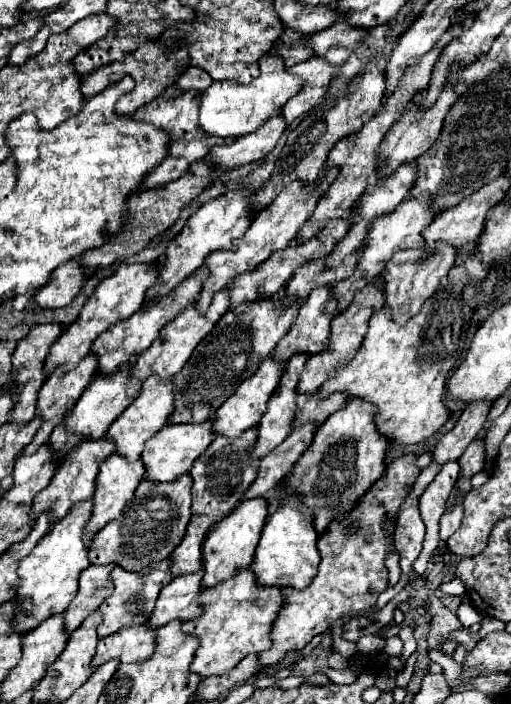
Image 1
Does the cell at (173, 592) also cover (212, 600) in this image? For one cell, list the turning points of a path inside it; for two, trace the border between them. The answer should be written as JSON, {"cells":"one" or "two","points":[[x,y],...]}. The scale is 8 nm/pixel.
{"cells":"two","points":[[184,621],[198,618],[203,614],[204,608],[198,599],[202,589]]}

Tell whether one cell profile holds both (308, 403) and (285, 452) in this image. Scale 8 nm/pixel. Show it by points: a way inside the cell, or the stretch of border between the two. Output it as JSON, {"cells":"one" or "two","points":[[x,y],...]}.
{"cells":"two","points":[[294,427],[302,426],[304,423],[307,422],[318,422],[320,425]]}

